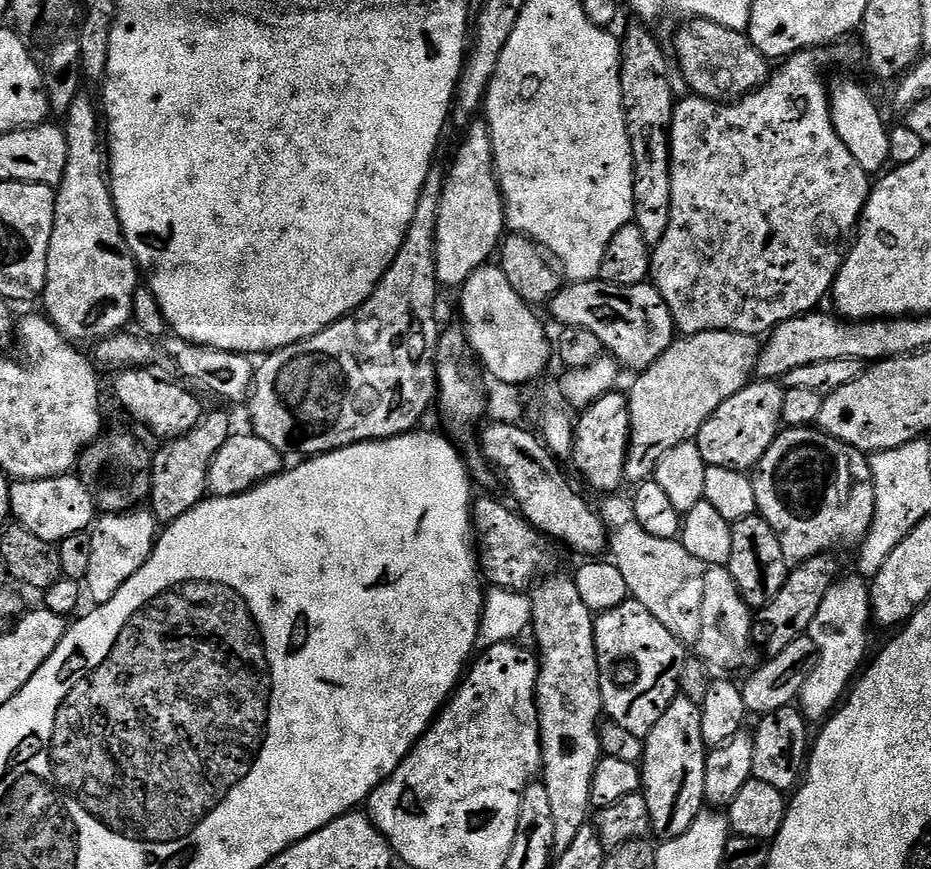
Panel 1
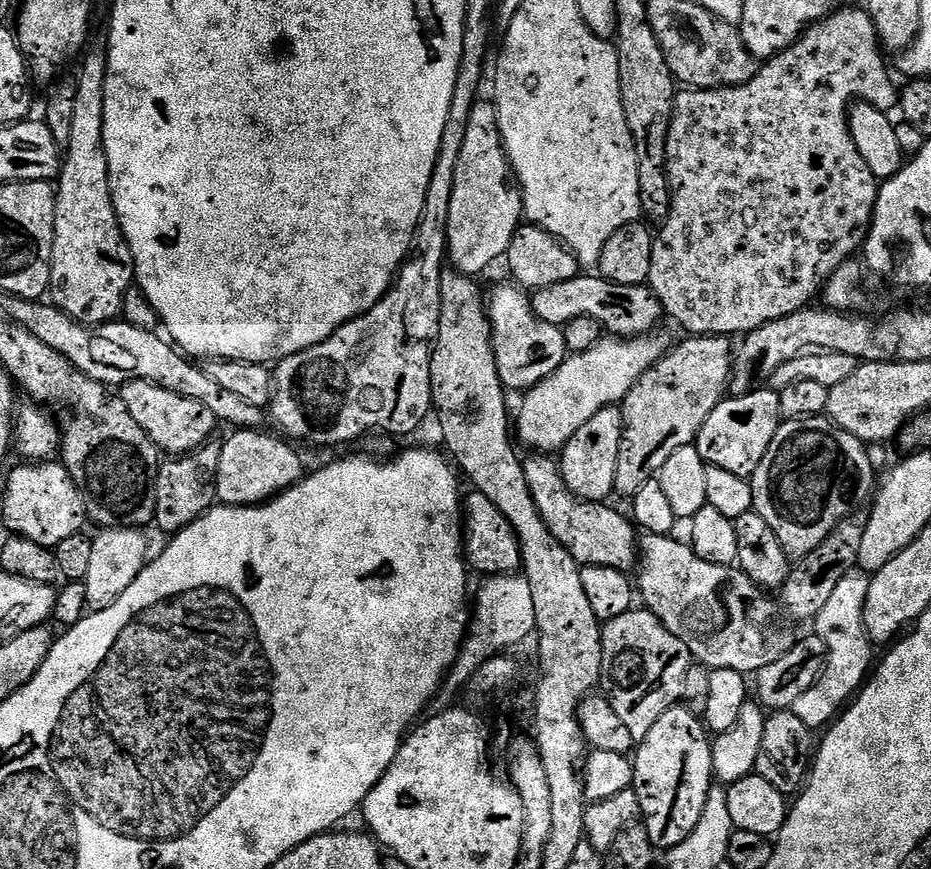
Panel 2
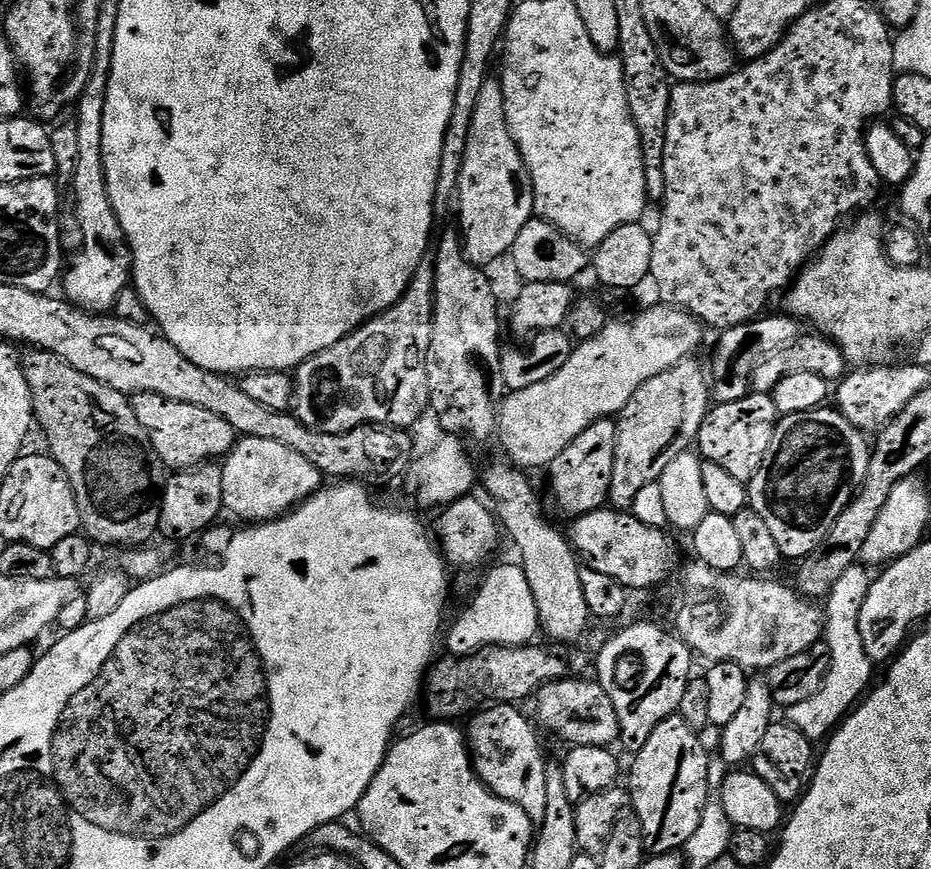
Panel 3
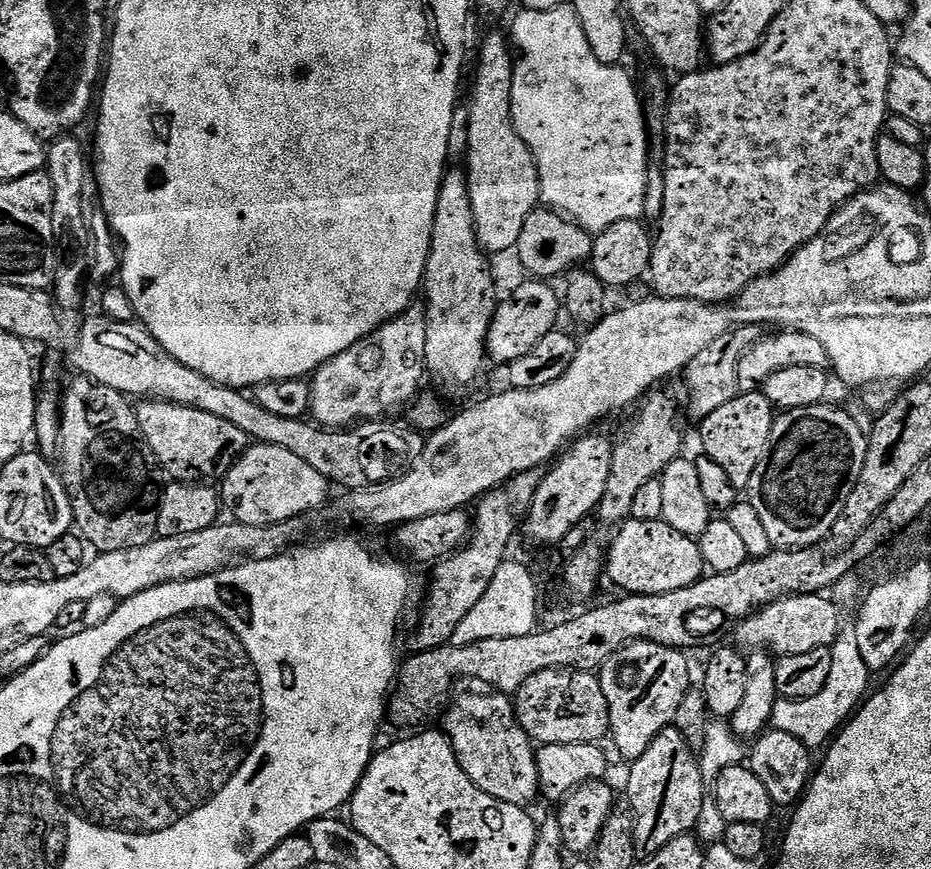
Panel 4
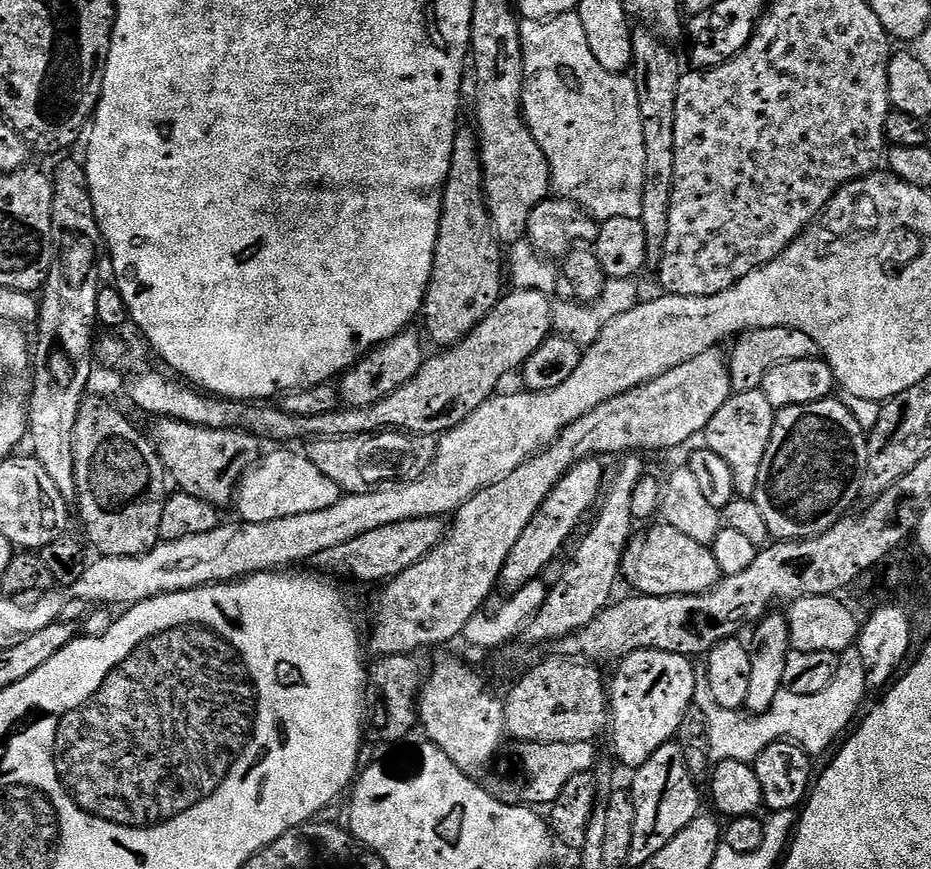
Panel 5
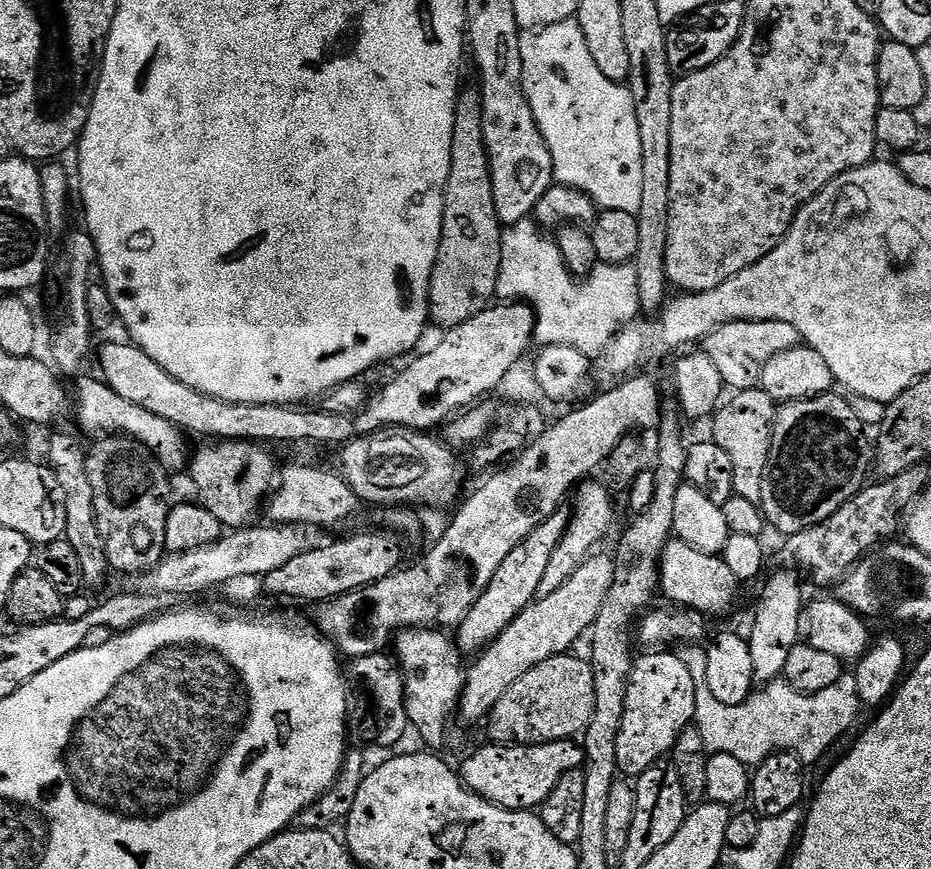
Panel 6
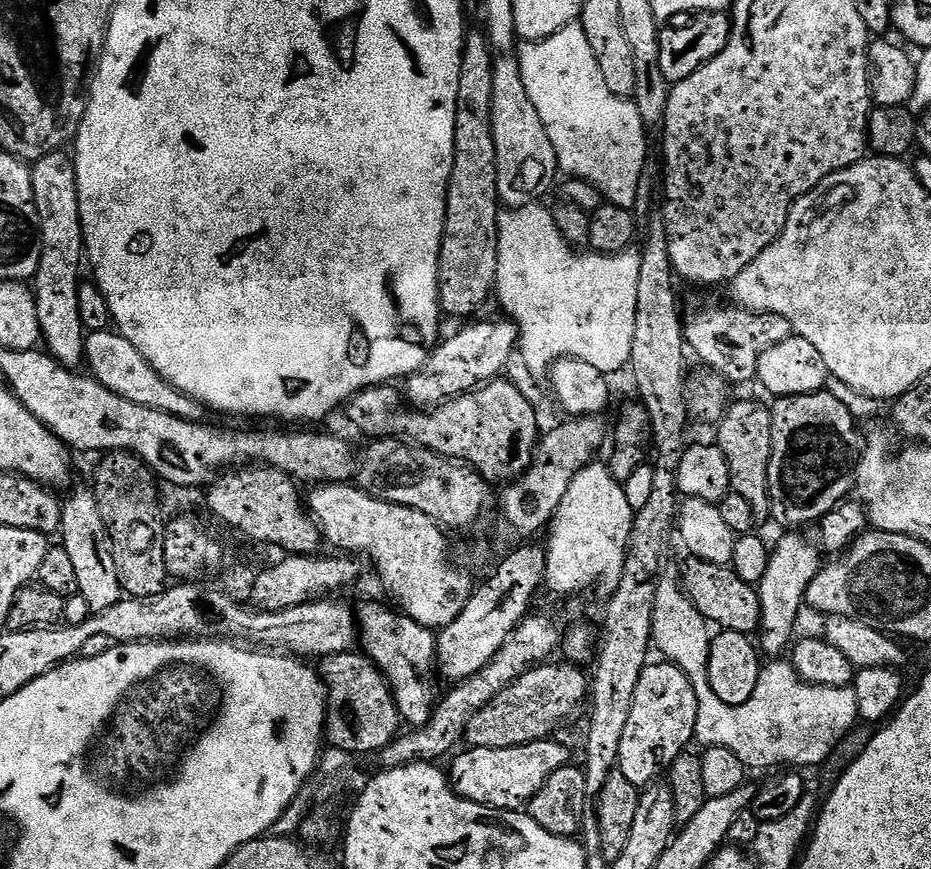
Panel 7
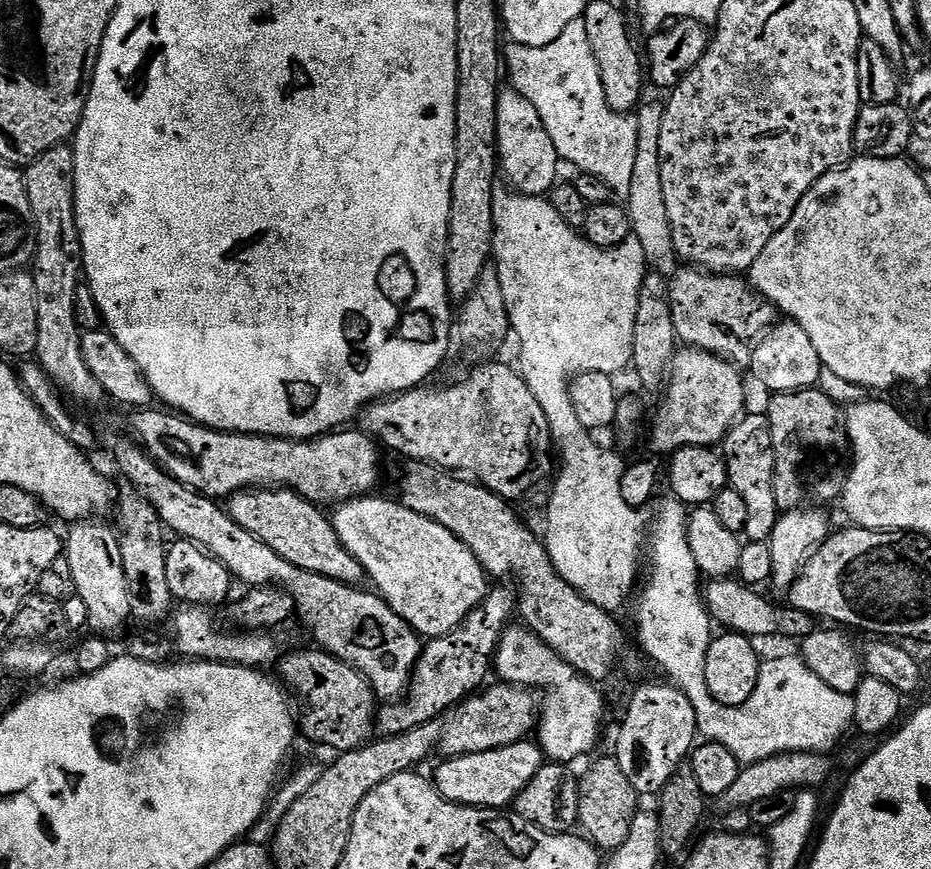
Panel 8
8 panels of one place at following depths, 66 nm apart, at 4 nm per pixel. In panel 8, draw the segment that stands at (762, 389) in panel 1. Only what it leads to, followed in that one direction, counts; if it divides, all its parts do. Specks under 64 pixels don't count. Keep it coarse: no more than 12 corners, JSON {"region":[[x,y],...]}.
{"region":[[745,415],[722,441],[728,482],[746,502],[743,535],[772,536],[776,455],[767,415]]}

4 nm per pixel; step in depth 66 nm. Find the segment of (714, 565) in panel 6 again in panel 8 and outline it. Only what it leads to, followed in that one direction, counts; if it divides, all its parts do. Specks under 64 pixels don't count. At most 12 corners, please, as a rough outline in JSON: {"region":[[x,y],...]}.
{"region":[[736,578],[703,585],[704,607],[741,636],[814,631],[814,618],[779,608]]}

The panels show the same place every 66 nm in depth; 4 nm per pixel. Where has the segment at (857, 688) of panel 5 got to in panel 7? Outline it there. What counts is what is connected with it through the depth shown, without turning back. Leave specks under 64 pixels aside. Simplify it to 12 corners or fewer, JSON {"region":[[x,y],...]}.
{"region":[[661,575],[652,642],[690,678],[695,739],[745,769],[820,764],[858,724],[851,686],[765,663],[714,694],[704,616]]}

